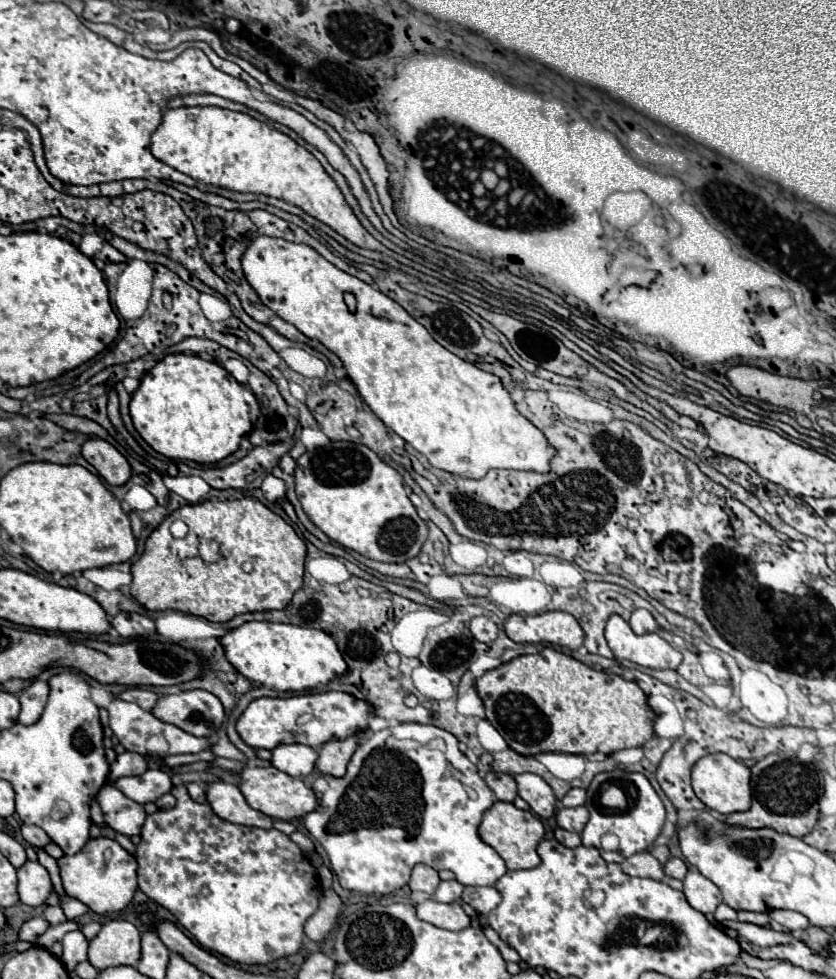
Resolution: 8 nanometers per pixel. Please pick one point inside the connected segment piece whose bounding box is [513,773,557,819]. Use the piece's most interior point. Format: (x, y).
(532, 788)

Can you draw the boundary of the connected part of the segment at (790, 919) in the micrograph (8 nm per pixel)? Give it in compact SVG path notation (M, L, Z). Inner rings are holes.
M775 909L769 913L771 919L775 919L779 925L791 929L791 931L797 931L797 929L803 929L809 921L805 915L797 913L797 911L783 911L783 909Z

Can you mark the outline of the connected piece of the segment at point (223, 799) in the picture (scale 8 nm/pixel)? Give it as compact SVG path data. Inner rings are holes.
M227 781L207 783L205 793L207 793L207 801L211 809L225 821L263 827L263 829L269 829L273 825L271 817L249 807L241 789L235 787L233 783L227 783Z

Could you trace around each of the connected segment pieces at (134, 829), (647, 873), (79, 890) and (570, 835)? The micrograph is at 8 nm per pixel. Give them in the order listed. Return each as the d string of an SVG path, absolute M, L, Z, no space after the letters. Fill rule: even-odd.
M105 785L99 791L97 801L99 801L99 807L103 811L105 823L111 829L115 829L117 833L123 833L127 837L141 833L145 819L147 819L143 805L129 799L123 791L119 791L113 785Z
M649 851L635 853L635 855L627 857L621 863L621 869L631 877L651 877L657 881L661 881L665 877L665 873L661 871L661 863Z
M109 837L89 839L79 853L57 859L57 865L65 893L73 899L79 899L99 915L123 911L137 891L137 861L115 839Z
M561 827L555 829L555 839L557 839L559 843L563 843L565 847L579 847L579 845L581 845L581 837L579 837L579 833L565 831L565 829L561 829Z

